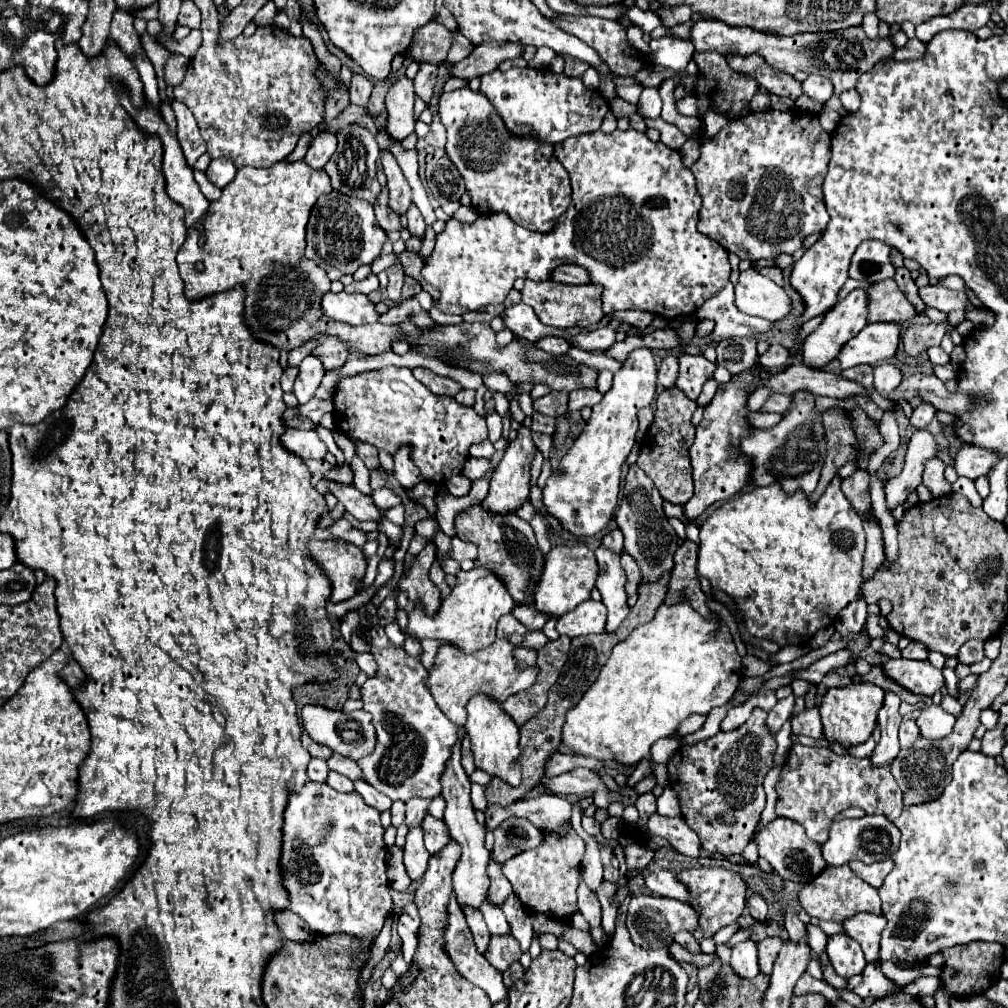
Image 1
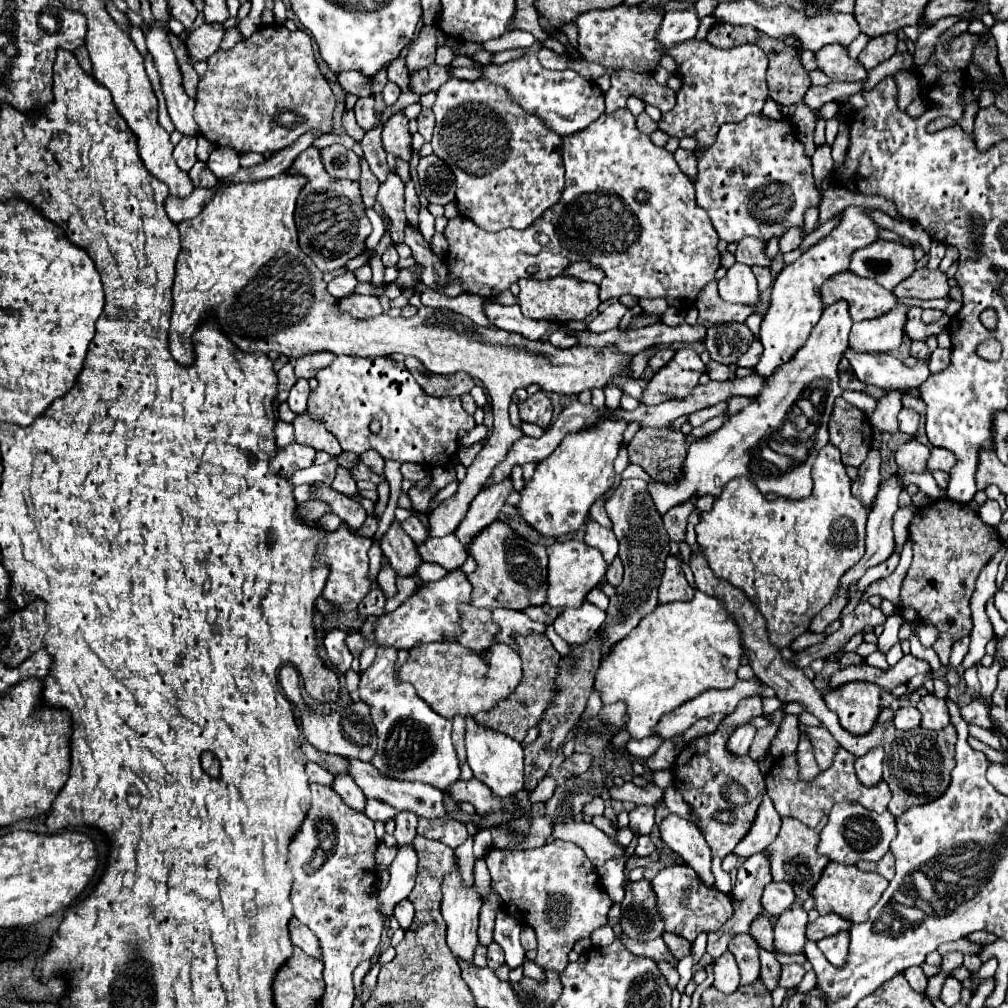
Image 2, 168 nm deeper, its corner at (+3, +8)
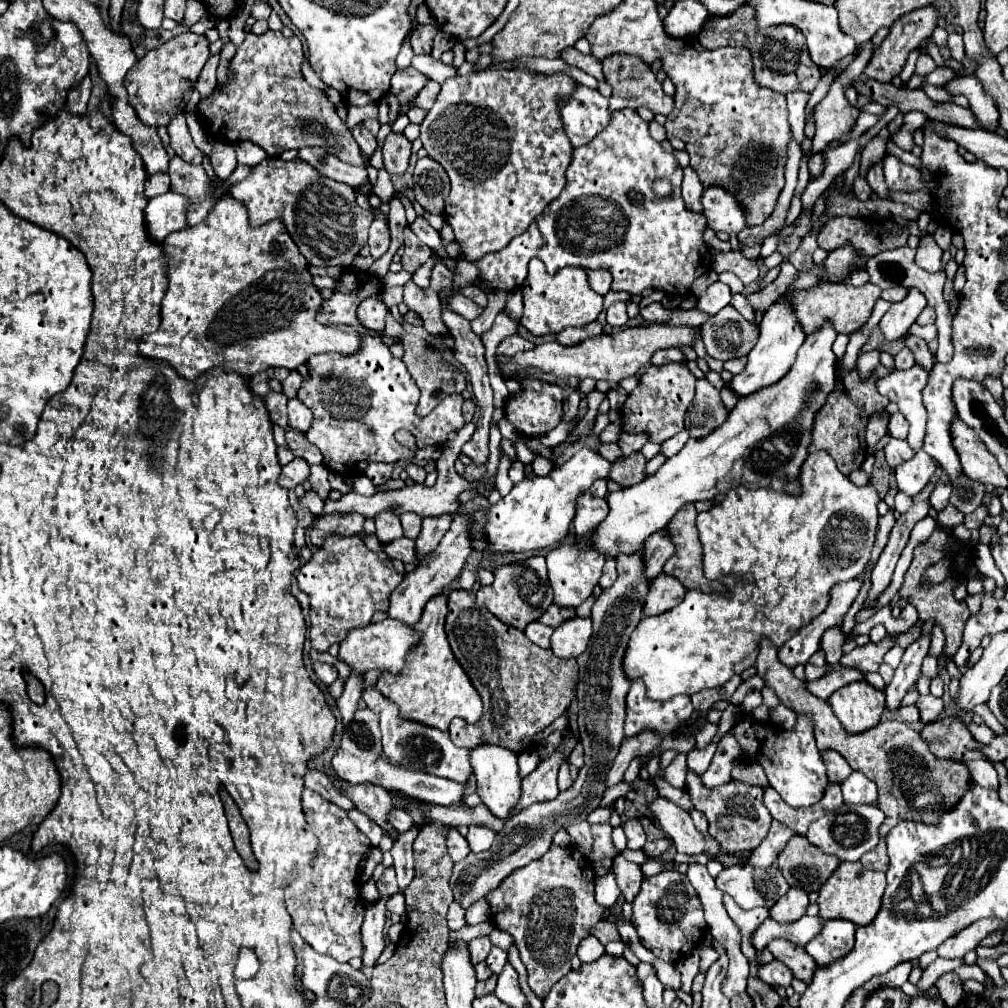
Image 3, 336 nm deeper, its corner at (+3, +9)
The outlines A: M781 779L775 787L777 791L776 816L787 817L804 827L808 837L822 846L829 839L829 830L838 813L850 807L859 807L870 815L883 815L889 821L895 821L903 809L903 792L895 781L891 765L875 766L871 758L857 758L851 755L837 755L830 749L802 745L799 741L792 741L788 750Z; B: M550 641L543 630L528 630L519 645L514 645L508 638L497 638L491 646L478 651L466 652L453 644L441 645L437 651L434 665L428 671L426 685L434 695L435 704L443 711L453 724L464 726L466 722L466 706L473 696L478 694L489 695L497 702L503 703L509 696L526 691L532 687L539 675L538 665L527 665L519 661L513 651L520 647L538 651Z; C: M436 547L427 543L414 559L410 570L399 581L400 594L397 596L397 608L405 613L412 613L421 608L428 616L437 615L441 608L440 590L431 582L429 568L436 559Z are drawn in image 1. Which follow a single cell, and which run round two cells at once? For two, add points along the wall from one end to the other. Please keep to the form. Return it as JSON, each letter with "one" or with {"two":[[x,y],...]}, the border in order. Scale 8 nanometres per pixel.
{"A":"one","B":"one","C":"one"}

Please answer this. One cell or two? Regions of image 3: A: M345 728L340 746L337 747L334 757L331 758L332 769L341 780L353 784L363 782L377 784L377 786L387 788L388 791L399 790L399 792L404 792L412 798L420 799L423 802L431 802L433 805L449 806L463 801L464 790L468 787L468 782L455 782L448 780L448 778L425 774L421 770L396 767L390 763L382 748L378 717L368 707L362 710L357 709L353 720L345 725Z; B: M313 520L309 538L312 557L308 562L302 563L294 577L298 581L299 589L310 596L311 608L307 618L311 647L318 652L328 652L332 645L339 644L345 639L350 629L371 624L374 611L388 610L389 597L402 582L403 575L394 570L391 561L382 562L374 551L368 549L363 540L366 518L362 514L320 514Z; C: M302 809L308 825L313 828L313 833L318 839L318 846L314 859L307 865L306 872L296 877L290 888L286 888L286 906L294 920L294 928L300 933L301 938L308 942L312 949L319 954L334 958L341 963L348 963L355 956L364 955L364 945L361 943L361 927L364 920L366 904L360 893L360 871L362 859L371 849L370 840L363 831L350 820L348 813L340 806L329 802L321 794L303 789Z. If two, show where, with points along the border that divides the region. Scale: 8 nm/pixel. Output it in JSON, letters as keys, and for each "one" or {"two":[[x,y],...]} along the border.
{"A":"one","B":{"two":[[362,535],[360,533],[350,536],[327,535],[322,540],[321,546],[312,548]]},"C":"one"}

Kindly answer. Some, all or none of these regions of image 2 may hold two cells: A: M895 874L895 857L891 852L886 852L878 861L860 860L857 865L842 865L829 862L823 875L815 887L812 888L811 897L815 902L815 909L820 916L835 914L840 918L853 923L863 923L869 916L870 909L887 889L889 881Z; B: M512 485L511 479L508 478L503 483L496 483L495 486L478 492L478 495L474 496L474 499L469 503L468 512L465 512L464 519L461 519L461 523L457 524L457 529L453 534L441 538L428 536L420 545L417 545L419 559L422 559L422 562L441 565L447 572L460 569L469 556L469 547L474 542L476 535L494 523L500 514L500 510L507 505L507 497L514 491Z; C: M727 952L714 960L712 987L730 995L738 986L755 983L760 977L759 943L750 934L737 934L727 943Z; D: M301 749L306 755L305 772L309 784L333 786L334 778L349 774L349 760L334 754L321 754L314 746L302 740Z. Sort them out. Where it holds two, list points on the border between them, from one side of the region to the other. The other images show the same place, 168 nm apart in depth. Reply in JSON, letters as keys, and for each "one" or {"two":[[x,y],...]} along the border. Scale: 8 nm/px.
{"A":{"two":[[856,866],[864,871],[875,872],[888,881]]},"B":{"two":[[453,533],[456,540],[468,552]]},"C":{"two":[[727,952],[732,955],[739,970],[740,985]]},"D":{"two":[[307,762],[312,761],[319,764],[334,777]]}}

